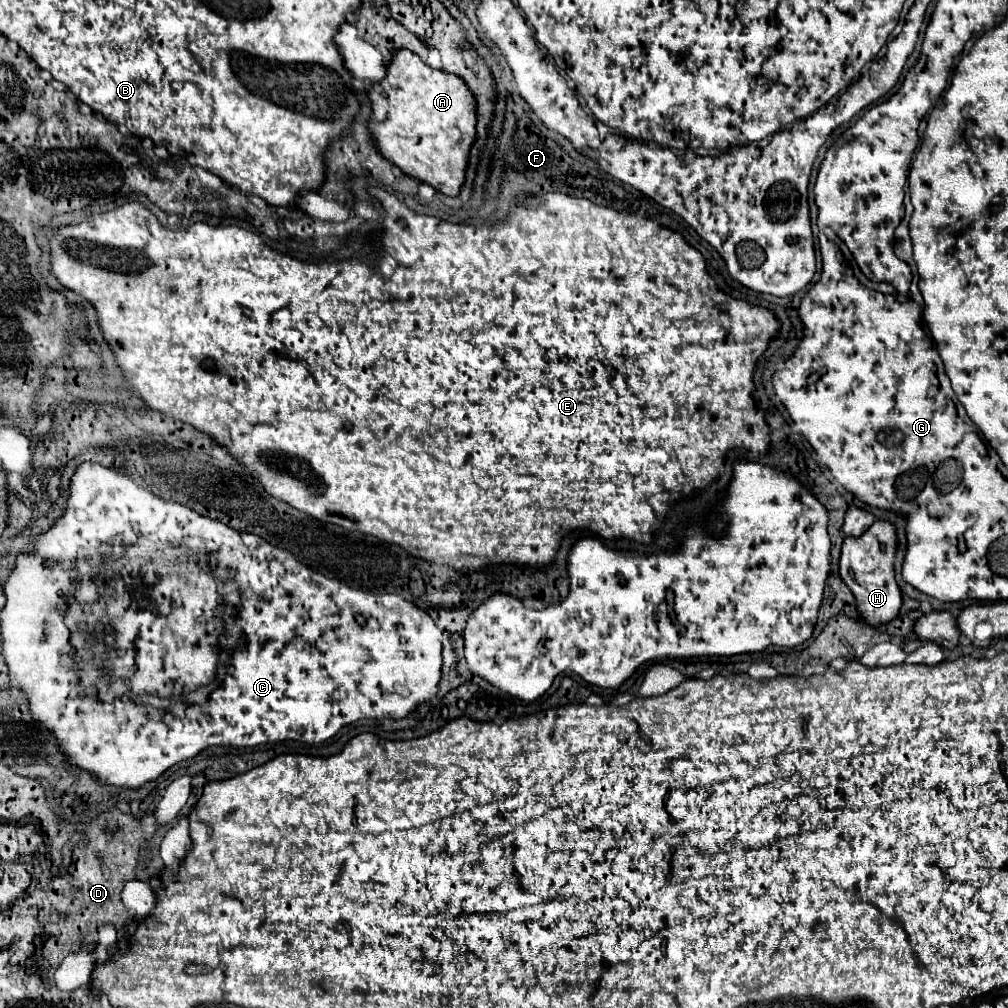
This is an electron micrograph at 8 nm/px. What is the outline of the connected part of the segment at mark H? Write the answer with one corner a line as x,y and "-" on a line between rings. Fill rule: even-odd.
875,522
863,536
845,538
841,548
839,572
843,582
855,596
859,620
871,626
891,622
901,608
901,590
893,576
893,556
897,550
897,534
889,522

